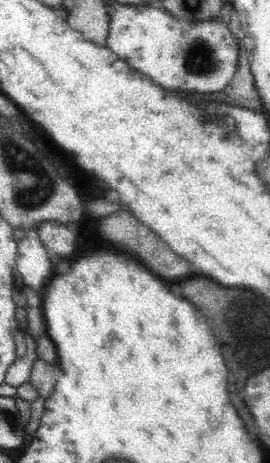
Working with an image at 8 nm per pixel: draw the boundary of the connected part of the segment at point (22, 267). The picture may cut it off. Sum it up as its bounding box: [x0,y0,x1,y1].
[16,238,54,292]

